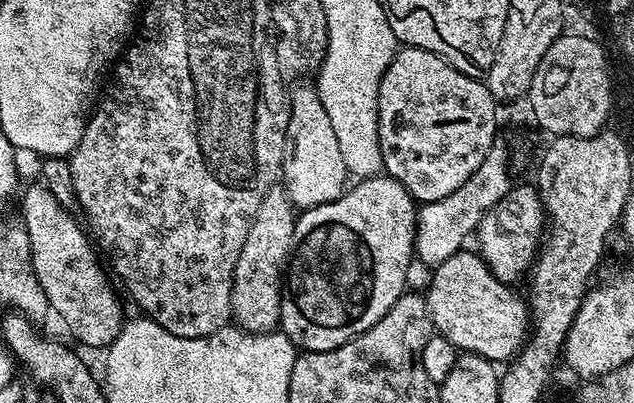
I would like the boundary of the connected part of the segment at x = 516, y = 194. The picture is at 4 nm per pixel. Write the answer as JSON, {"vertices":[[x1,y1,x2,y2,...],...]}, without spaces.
{"vertices":[[532,184,521,185,518,189,516,186,510,188,509,194,494,209,489,209,485,218,478,223,476,248,499,280,514,283,513,281,519,280,521,276,522,280,532,270,546,229,545,205,541,202,540,193]]}

